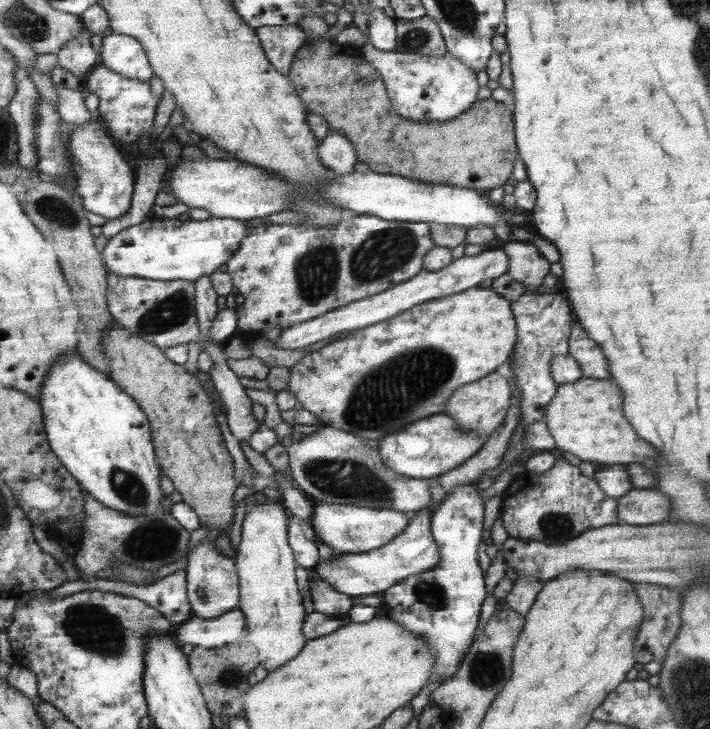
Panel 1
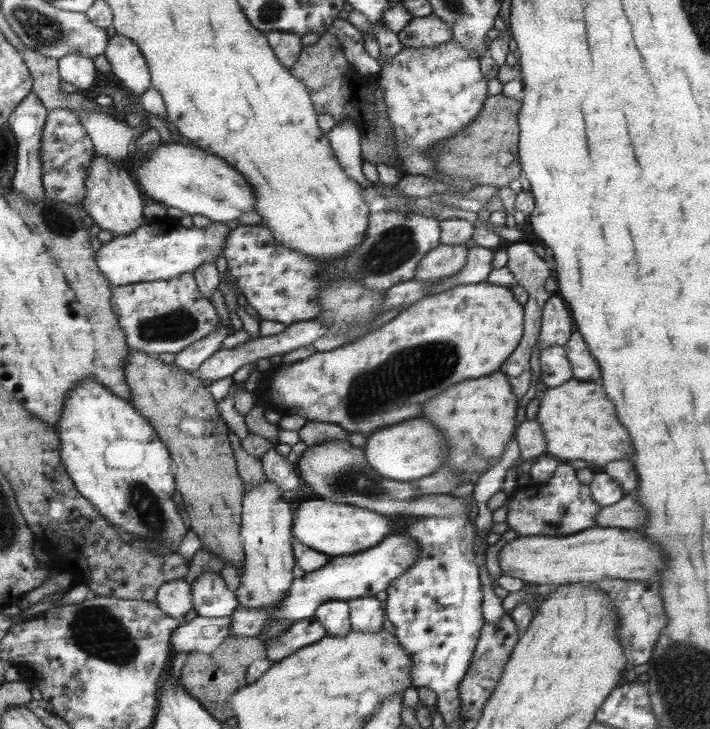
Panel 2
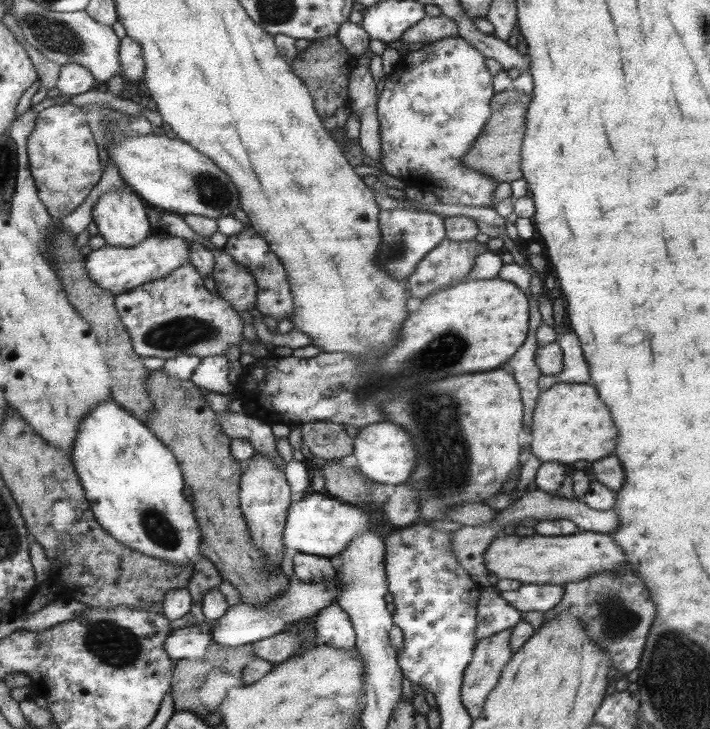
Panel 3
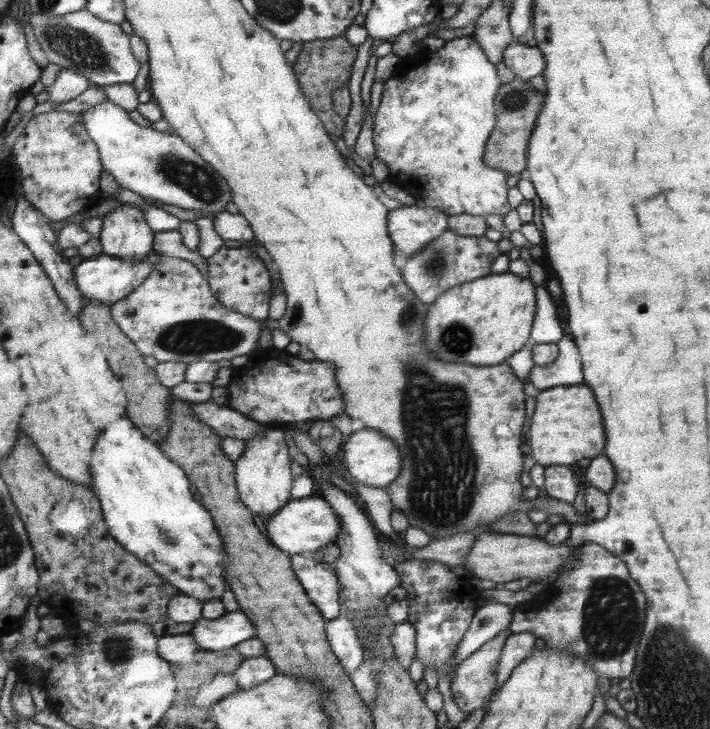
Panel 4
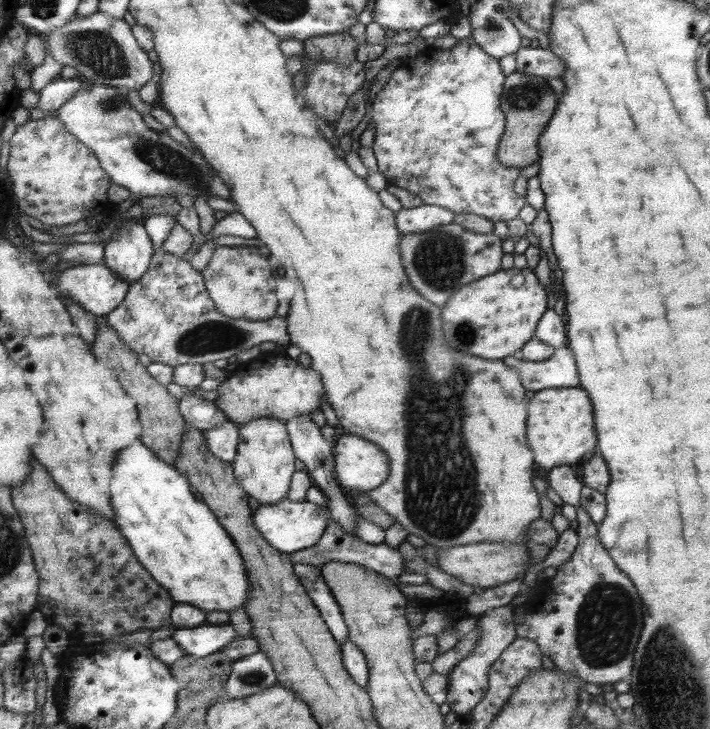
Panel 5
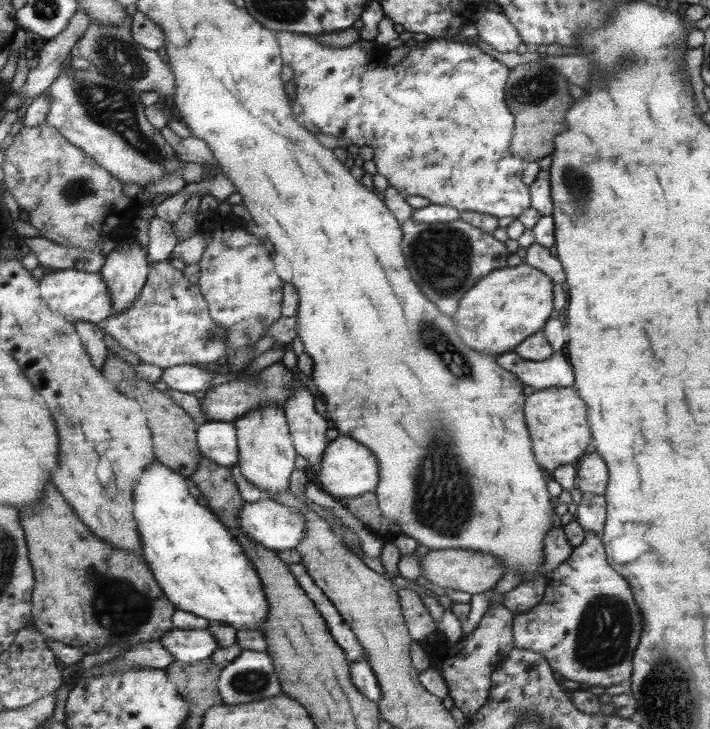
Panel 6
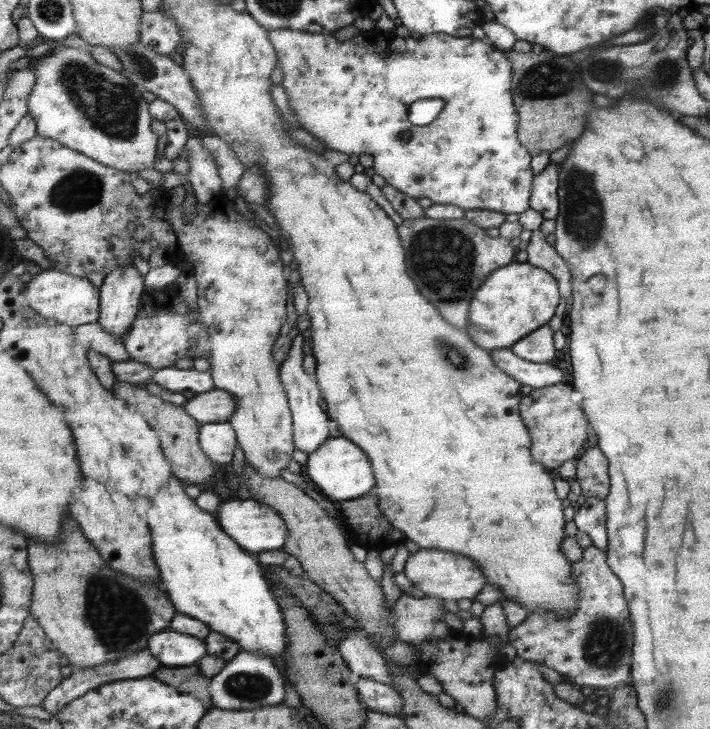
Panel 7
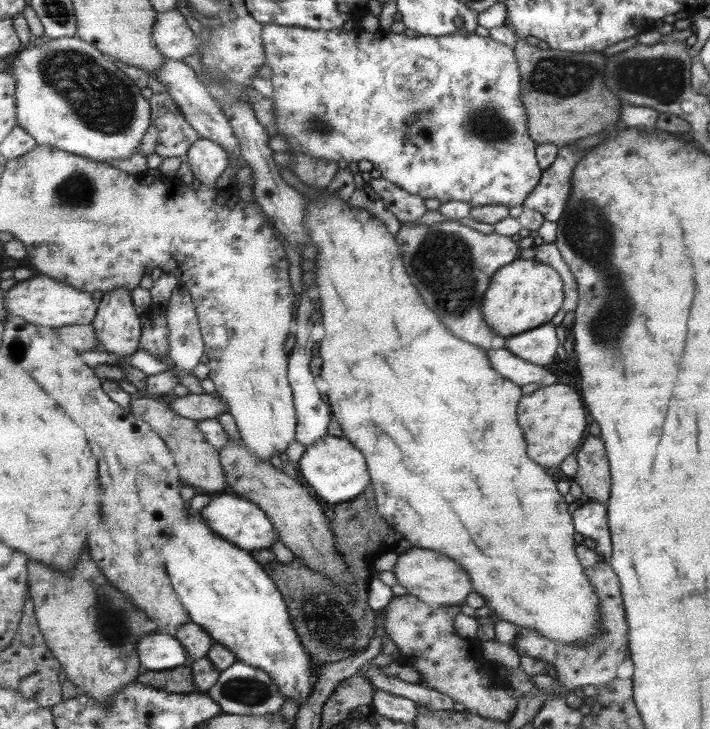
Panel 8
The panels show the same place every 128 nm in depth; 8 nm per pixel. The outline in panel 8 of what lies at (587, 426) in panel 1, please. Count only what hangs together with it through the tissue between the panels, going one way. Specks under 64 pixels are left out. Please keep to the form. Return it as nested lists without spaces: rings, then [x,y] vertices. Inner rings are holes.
[[[563,383],[537,388],[533,394],[519,400],[519,424],[527,432],[527,444],[531,444],[531,460],[545,468],[559,467],[562,460],[579,446],[585,432],[585,410],[573,387]]]

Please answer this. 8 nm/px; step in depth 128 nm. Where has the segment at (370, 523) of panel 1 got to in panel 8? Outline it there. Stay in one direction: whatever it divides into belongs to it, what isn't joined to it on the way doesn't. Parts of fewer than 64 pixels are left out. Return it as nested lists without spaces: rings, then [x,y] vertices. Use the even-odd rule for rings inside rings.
[[[228,491],[211,498],[209,503],[197,513],[215,534],[248,552],[269,549],[277,541],[277,530],[275,530],[266,513],[255,503],[242,497],[237,497]]]

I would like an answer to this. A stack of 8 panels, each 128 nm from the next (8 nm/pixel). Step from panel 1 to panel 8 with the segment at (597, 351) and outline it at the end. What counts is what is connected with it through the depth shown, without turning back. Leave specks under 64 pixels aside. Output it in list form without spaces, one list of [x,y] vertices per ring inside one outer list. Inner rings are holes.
[[[489,348],[486,350],[486,355],[495,372],[505,376],[507,380],[513,381],[520,387],[524,384],[531,384],[531,382],[537,382],[541,386],[549,386],[556,382],[555,376],[547,369],[543,369],[542,365],[531,364],[521,357],[516,357],[514,353],[505,348]]]

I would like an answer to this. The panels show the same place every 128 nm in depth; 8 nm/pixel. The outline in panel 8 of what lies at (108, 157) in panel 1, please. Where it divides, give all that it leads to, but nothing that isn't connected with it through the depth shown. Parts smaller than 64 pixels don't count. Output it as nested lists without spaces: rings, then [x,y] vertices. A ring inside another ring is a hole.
[[[119,286],[105,291],[102,293],[97,307],[97,314],[94,316],[94,321],[90,324],[97,339],[97,346],[99,346],[100,350],[109,354],[120,356],[124,363],[128,354],[138,350],[138,340],[142,335],[140,324],[142,318],[135,312],[130,290]]]

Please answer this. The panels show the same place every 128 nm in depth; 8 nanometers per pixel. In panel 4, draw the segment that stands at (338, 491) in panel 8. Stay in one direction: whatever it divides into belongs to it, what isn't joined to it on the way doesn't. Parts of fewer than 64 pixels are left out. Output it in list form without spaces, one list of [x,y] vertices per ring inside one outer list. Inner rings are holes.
[[[375,429],[353,431],[341,444],[343,469],[358,481],[372,487],[386,488],[398,478],[402,468],[402,456],[392,438]]]

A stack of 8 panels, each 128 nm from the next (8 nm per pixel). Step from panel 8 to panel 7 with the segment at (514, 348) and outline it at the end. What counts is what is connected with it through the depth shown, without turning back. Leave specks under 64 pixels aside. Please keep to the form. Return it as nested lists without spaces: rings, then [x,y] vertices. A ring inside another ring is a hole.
[[[548,324],[531,332],[530,335],[524,336],[518,340],[514,346],[509,349],[515,356],[522,357],[523,360],[532,363],[549,363],[555,356],[555,349],[552,343],[553,332]]]

